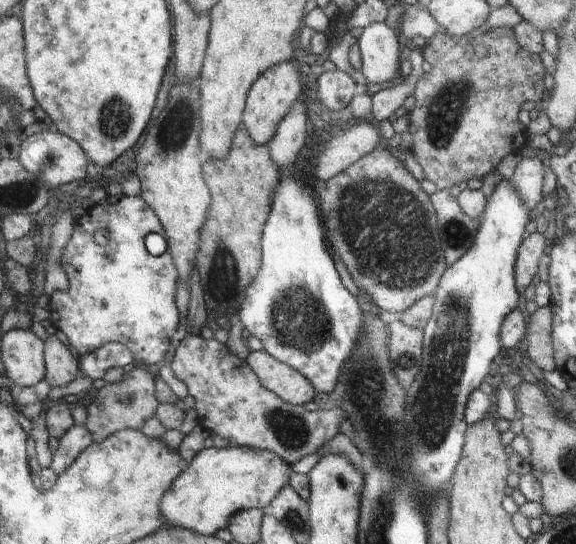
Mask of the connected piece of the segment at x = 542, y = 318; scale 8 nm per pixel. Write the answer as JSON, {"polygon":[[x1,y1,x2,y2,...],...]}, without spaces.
{"polygon":[[549,306,538,308,527,315,527,355,539,369,556,369,554,345,552,344,553,313]]}

